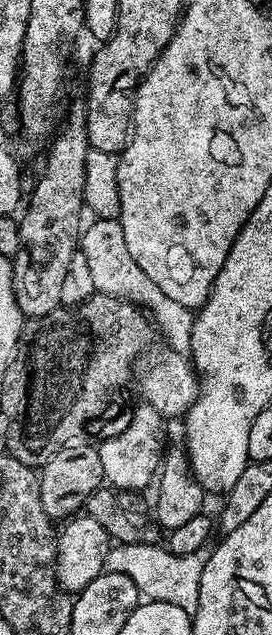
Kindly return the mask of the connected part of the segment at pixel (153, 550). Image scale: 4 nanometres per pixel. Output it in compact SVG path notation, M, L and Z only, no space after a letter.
M118 543L110 547L104 562L104 571L122 572L131 577L138 593L150 601L175 604L190 616L198 608L199 580L202 579L212 554L210 547L205 547L195 553L179 557L168 547L162 545L123 545Z

